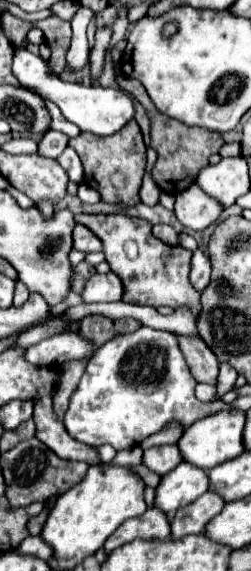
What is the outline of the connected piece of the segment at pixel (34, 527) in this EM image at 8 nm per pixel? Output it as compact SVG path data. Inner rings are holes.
M46 502L43 511L38 516L29 519L27 528L31 535L36 536L40 534L42 526L48 516L48 512L48 503Z

